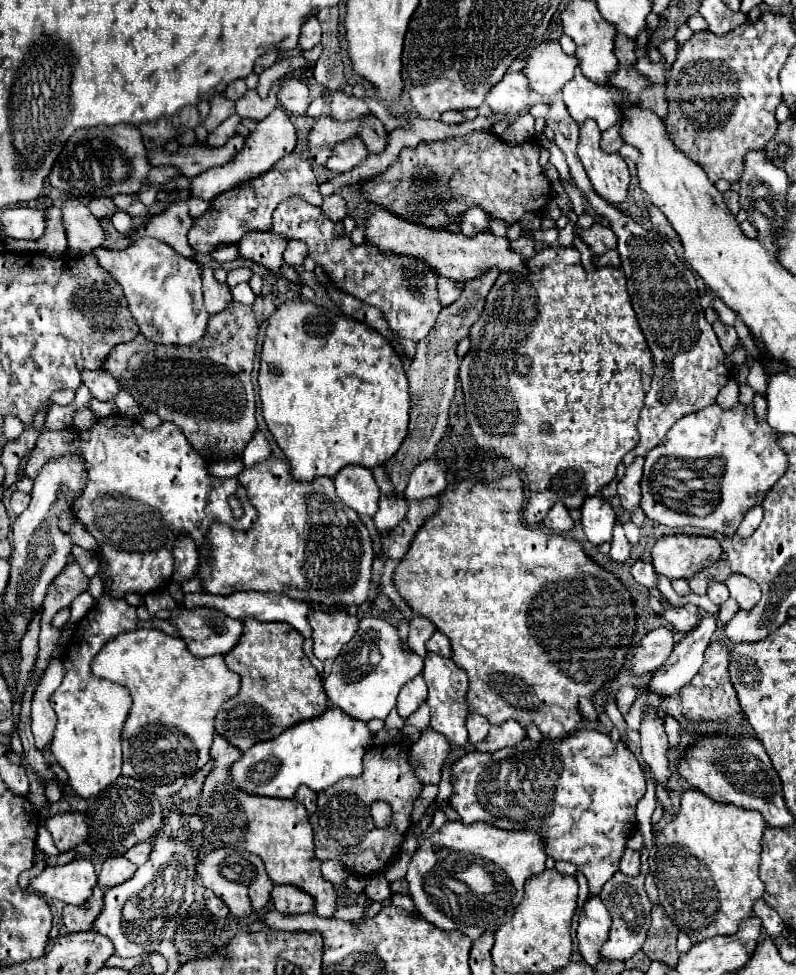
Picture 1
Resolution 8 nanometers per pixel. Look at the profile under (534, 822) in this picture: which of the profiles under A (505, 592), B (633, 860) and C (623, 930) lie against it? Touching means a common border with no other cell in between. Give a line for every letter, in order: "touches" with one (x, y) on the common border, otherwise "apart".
A: touches (562, 738)
B: touches (620, 858)
C: touches (607, 881)

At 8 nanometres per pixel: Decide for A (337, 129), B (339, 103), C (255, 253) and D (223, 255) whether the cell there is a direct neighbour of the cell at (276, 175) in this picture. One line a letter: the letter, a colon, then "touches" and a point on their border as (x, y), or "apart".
A: touches (311, 162)
B: apart
C: touches (252, 231)
D: touches (222, 243)

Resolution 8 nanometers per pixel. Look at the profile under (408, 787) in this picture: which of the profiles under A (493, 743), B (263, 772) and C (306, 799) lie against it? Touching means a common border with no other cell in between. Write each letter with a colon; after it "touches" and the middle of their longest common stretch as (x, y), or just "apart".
A: apart
B: touches (349, 777)
C: touches (316, 804)

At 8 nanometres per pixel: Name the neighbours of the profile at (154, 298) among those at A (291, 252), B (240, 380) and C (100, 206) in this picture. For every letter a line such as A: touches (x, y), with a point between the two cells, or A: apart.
A: apart
B: touches (175, 343)
C: apart

